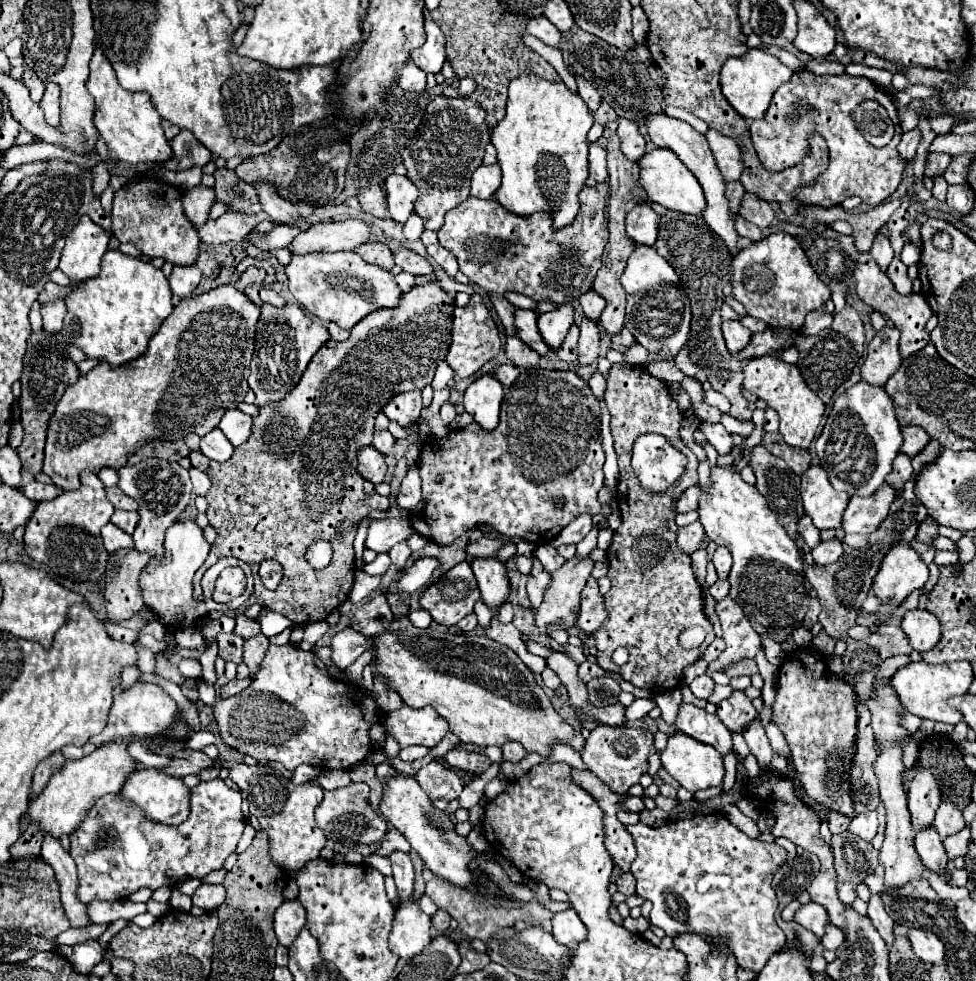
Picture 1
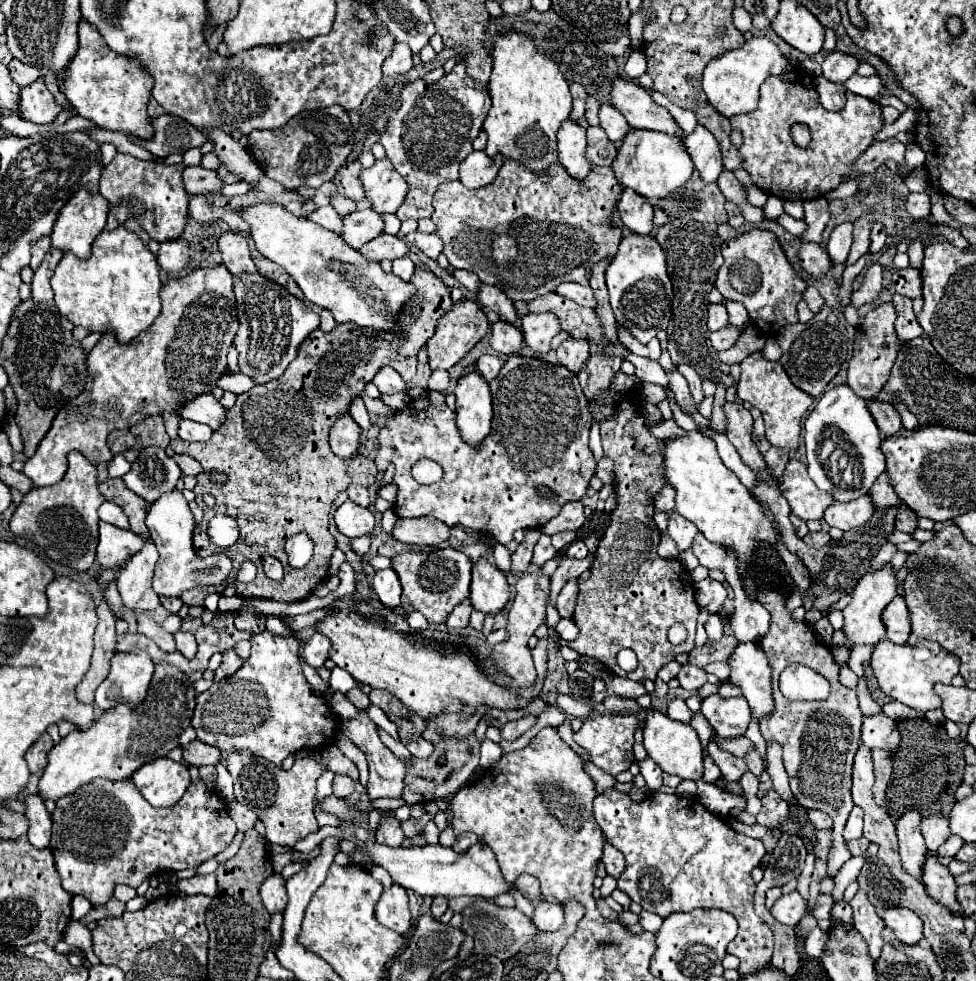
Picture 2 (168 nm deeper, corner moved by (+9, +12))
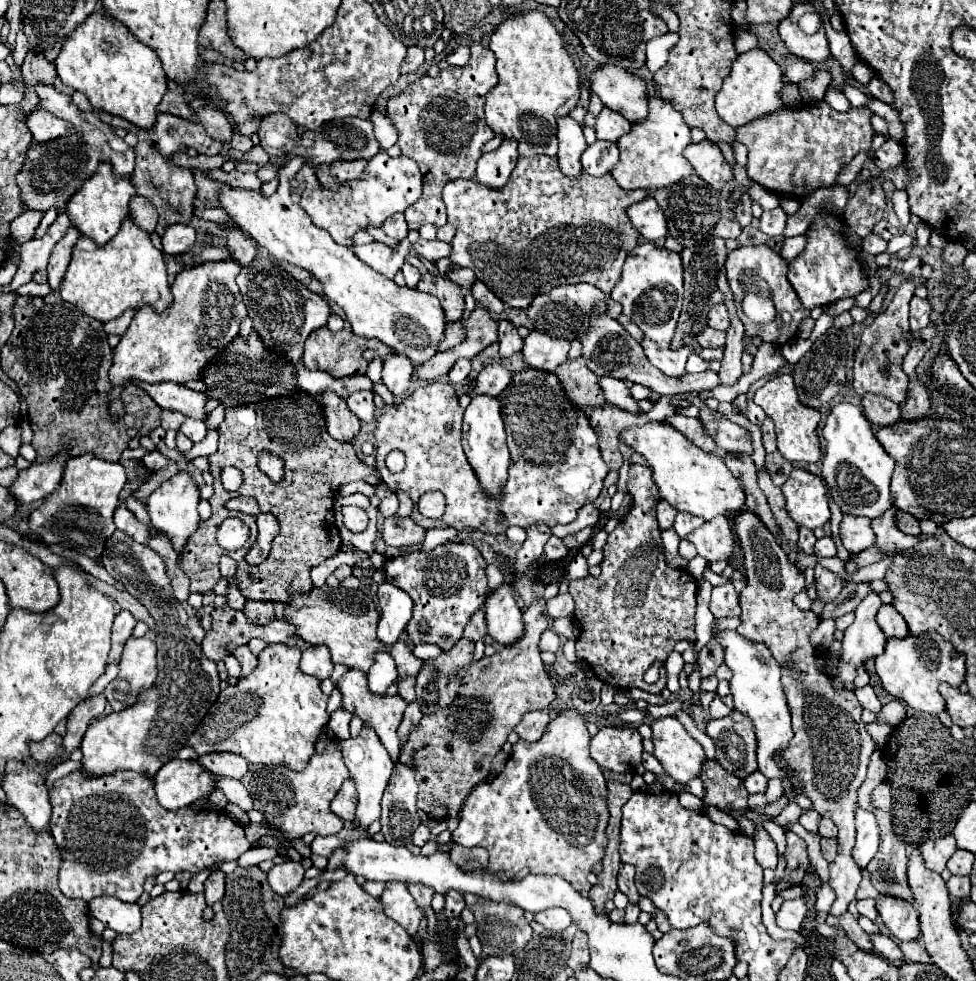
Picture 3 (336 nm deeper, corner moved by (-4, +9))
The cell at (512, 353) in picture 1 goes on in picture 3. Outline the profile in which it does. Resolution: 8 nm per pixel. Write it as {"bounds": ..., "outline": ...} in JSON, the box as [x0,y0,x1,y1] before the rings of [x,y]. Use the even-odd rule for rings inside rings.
{"bounds":[498,320,522,356],"outline":[[[498,320],[498,344],[500,356],[512,356],[522,350],[522,338],[516,332],[516,326],[508,320]]]}

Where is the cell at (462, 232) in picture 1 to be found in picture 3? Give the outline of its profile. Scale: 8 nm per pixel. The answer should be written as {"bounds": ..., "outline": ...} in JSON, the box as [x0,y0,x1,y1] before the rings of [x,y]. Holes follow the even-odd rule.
{"bounds":[442,156,650,308],"outline":[[[554,156],[518,158],[510,180],[500,190],[490,190],[474,180],[456,180],[444,186],[442,200],[448,210],[448,222],[456,226],[450,260],[460,268],[474,270],[476,278],[512,308],[528,308],[534,296],[546,294],[562,284],[586,282],[610,294],[620,280],[624,260],[638,244],[638,230],[632,226],[626,210],[648,196],[650,192],[642,188],[622,190],[610,174],[566,178],[558,170]]]}

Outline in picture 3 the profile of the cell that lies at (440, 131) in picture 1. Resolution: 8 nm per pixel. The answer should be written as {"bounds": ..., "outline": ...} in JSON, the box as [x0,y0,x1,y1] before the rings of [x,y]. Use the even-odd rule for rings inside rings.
{"bounds":[388,44,498,228],"outline":[[[482,44],[470,46],[470,60],[462,68],[440,70],[436,78],[418,78],[404,92],[388,100],[388,116],[398,128],[398,146],[404,156],[412,158],[422,174],[422,196],[414,206],[404,210],[408,228],[420,228],[422,224],[444,226],[446,208],[442,202],[442,188],[450,180],[472,180],[480,148],[494,132],[484,120],[484,98],[498,82],[494,52]]]}

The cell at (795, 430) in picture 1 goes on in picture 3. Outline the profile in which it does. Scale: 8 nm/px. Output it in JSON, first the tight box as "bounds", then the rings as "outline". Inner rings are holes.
{"bounds":[754,374,820,464],"outline":[[[790,374],[778,376],[770,382],[766,382],[760,390],[756,390],[754,402],[766,412],[768,418],[772,418],[776,426],[776,438],[778,438],[778,452],[790,460],[790,462],[804,462],[804,464],[814,464],[820,460],[820,440],[816,434],[818,422],[820,422],[820,412],[808,406],[802,406],[798,402],[798,394],[792,382]]]}

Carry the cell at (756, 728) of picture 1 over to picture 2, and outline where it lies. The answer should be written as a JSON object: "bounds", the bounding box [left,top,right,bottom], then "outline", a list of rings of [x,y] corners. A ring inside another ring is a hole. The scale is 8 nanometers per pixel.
{"bounds":[743,745,763,777],"outline":[[[755,745],[747,751],[747,755],[745,755],[743,759],[745,759],[745,763],[747,763],[749,771],[751,771],[751,773],[755,773],[755,775],[759,777],[759,775],[761,775],[761,771],[763,771],[763,759],[761,759],[761,755],[759,755],[759,751],[757,751],[757,747],[755,747]]]}

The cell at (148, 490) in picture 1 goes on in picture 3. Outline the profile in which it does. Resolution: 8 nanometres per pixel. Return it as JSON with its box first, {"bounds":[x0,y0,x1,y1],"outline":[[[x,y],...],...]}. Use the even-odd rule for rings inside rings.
{"bounds":[108,610,136,664],"outline":[[[122,610],[120,614],[116,614],[114,626],[112,626],[112,650],[108,654],[108,664],[116,662],[120,658],[122,646],[132,636],[134,624],[136,624],[136,618],[128,610]]]}

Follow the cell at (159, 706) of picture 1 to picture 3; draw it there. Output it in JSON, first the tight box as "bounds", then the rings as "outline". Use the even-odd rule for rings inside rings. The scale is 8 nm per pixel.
{"bounds":[106,636,156,710],"outline":[[[130,636],[124,644],[118,676],[106,686],[106,700],[112,710],[124,710],[132,706],[138,692],[152,688],[156,680],[156,644],[152,636]]]}

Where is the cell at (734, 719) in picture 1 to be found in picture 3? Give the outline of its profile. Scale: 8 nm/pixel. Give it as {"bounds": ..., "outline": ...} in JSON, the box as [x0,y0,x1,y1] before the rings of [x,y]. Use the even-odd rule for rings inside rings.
{"bounds":[706,710,756,780],"outline":[[[734,710],[722,720],[712,720],[706,734],[716,744],[716,762],[728,760],[728,764],[720,764],[726,772],[744,780],[756,770],[756,734],[744,714]]]}

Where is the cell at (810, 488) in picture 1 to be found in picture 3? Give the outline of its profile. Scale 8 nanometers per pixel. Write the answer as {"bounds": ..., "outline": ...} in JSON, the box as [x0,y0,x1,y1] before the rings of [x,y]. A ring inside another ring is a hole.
{"bounds":[782,470,830,530],"outline":[[[792,470],[782,486],[786,510],[798,526],[810,530],[824,526],[830,520],[830,506],[826,500],[824,482],[808,470]]]}

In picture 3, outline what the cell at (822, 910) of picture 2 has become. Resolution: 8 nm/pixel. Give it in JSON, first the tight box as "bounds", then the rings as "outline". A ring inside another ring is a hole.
{"bounds":[816,884,834,912],"outline":[[[822,884],[816,890],[816,910],[818,912],[828,912],[832,902],[834,902],[834,890],[828,884]]]}

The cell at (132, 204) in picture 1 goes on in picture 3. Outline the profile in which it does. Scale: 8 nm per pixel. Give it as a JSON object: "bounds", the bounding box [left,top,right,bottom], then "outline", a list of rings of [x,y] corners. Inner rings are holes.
{"bounds":[130,142,196,228],"outline":[[[138,142],[136,144],[136,170],[130,174],[130,180],[134,182],[140,196],[148,198],[156,210],[158,210],[158,224],[164,228],[170,224],[186,224],[192,220],[194,210],[194,198],[196,198],[196,184],[192,178],[192,172],[188,168],[178,168],[170,162],[170,156],[162,156],[150,142]]]}

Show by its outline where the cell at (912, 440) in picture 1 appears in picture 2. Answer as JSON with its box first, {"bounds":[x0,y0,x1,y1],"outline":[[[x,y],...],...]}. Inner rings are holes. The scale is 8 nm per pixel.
{"bounds":[869,401,903,437],"outline":[[[869,401],[869,411],[873,413],[873,419],[875,419],[879,431],[881,431],[885,437],[897,435],[897,433],[903,429],[901,417],[897,415],[897,411],[895,411],[895,407],[893,407],[891,403]]]}

